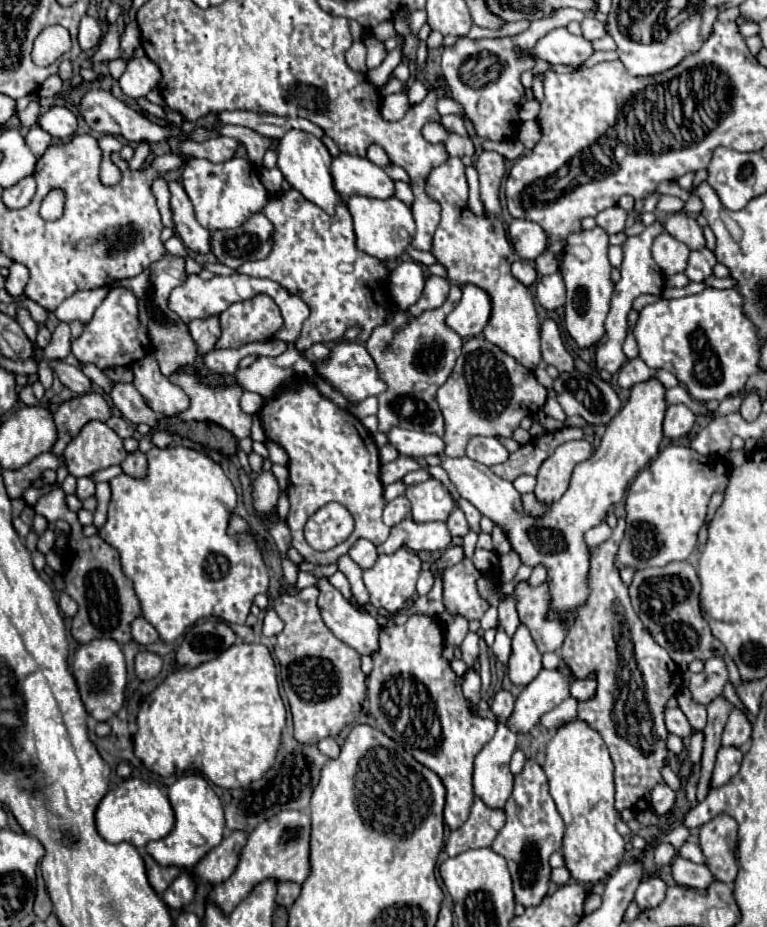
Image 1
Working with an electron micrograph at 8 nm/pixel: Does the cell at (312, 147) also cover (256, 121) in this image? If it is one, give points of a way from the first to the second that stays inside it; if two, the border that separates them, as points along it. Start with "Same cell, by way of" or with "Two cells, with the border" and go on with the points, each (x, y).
Two cells, with the border (278, 139), (282, 138), (283, 133), (288, 132), (292, 128), (304, 130), (304, 132), (309, 132), (322, 139)

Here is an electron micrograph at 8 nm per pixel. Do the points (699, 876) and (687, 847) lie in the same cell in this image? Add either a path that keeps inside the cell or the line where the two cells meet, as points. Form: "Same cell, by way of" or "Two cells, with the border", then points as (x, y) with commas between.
Two cells, with the border (677, 853), (680, 856), (687, 858), (688, 860), (692, 860), (692, 862), (697, 862), (700, 864), (705, 863)

